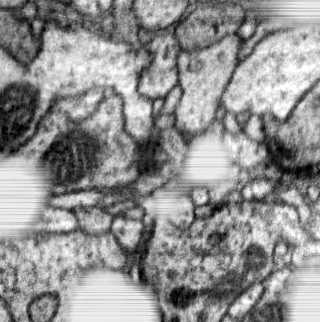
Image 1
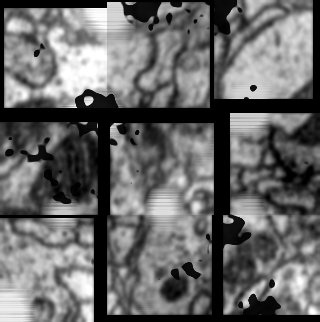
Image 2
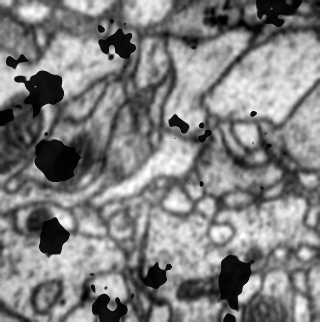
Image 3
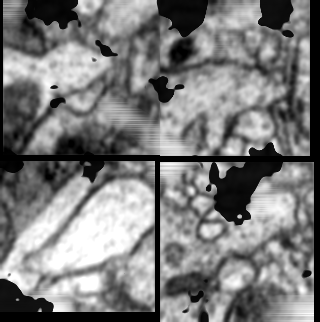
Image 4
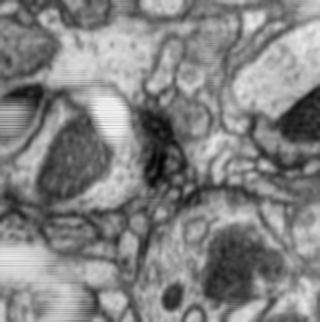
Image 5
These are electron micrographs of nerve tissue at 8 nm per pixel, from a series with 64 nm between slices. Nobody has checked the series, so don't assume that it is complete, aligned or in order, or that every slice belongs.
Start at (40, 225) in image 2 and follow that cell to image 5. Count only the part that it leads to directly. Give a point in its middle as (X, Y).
(64, 241)

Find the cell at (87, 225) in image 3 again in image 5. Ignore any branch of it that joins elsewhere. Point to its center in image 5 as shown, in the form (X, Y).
(112, 224)

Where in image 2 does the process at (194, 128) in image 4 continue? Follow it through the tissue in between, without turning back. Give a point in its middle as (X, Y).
(41, 312)

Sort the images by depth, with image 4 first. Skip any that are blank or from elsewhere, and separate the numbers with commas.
4, 3, 1, 2, 5

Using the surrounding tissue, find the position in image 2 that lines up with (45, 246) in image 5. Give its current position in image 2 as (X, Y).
(37, 251)

